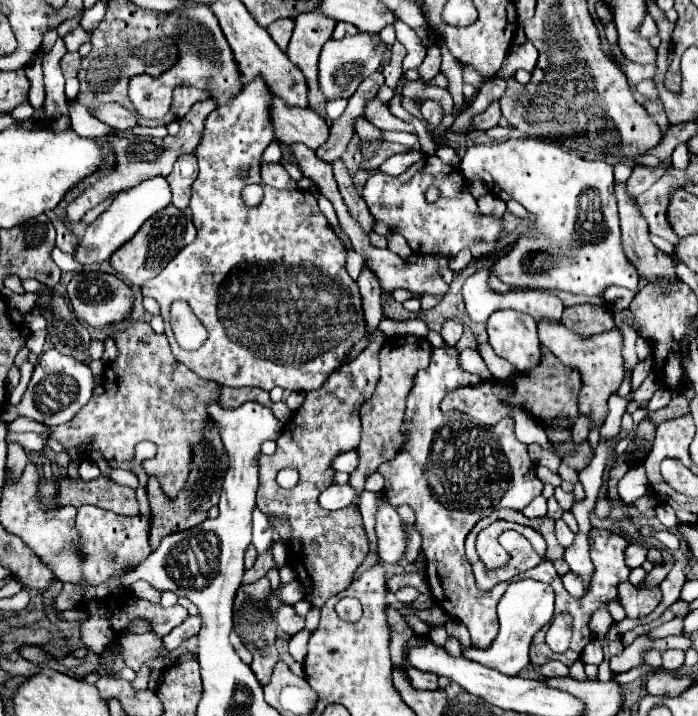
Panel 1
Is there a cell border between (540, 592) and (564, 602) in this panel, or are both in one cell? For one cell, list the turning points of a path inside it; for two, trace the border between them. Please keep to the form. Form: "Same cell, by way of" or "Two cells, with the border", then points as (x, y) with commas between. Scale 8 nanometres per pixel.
Two cells, with the border (512, 582), (530, 579), (531, 581), (545, 582), (551, 585), (551, 587), (553, 587), (553, 589), (555, 590), (555, 614)

